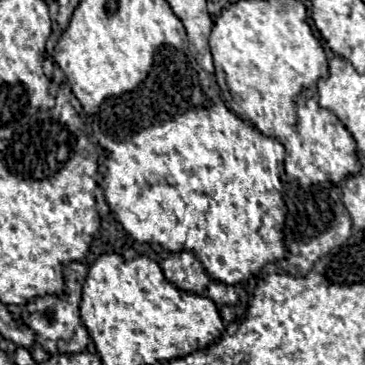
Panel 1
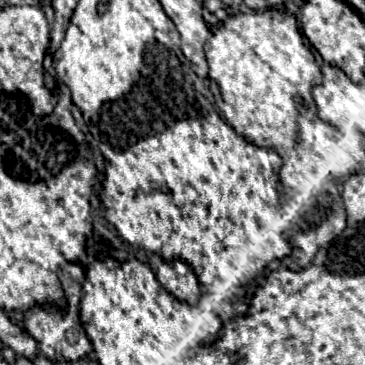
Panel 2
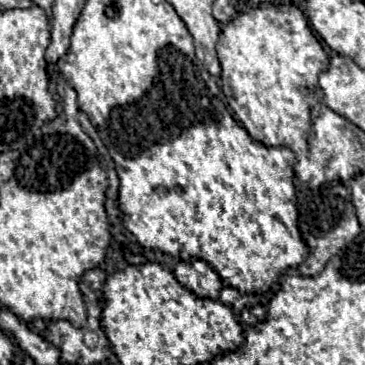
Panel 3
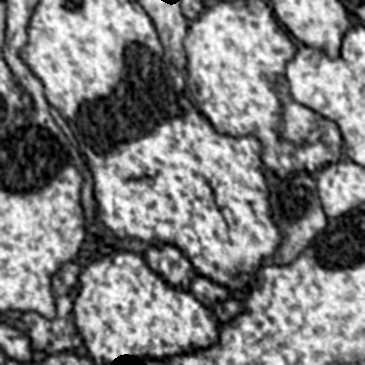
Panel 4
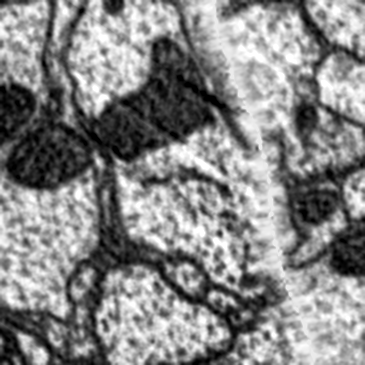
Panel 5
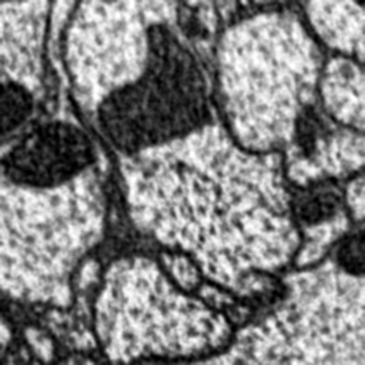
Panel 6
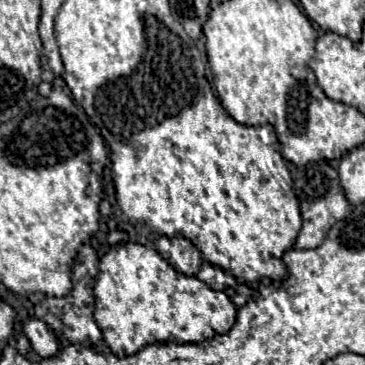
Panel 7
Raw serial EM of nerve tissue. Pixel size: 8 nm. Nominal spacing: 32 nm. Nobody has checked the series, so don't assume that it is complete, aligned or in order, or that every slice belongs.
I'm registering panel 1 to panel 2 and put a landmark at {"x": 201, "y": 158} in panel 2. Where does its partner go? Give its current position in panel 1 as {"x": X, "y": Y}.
{"x": 209, "y": 149}

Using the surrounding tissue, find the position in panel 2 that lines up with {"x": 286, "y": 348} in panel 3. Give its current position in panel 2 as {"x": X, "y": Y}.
{"x": 271, "y": 341}

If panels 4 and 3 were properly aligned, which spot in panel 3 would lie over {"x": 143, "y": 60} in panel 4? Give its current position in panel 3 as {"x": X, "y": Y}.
{"x": 174, "y": 61}

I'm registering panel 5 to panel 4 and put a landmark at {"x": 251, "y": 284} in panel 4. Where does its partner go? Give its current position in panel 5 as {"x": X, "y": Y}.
{"x": 265, "y": 295}

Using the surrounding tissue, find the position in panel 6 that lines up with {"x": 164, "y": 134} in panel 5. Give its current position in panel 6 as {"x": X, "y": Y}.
{"x": 164, "y": 128}

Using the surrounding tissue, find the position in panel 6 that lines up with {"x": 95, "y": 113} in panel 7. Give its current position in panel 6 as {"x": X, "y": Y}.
{"x": 101, "y": 127}

